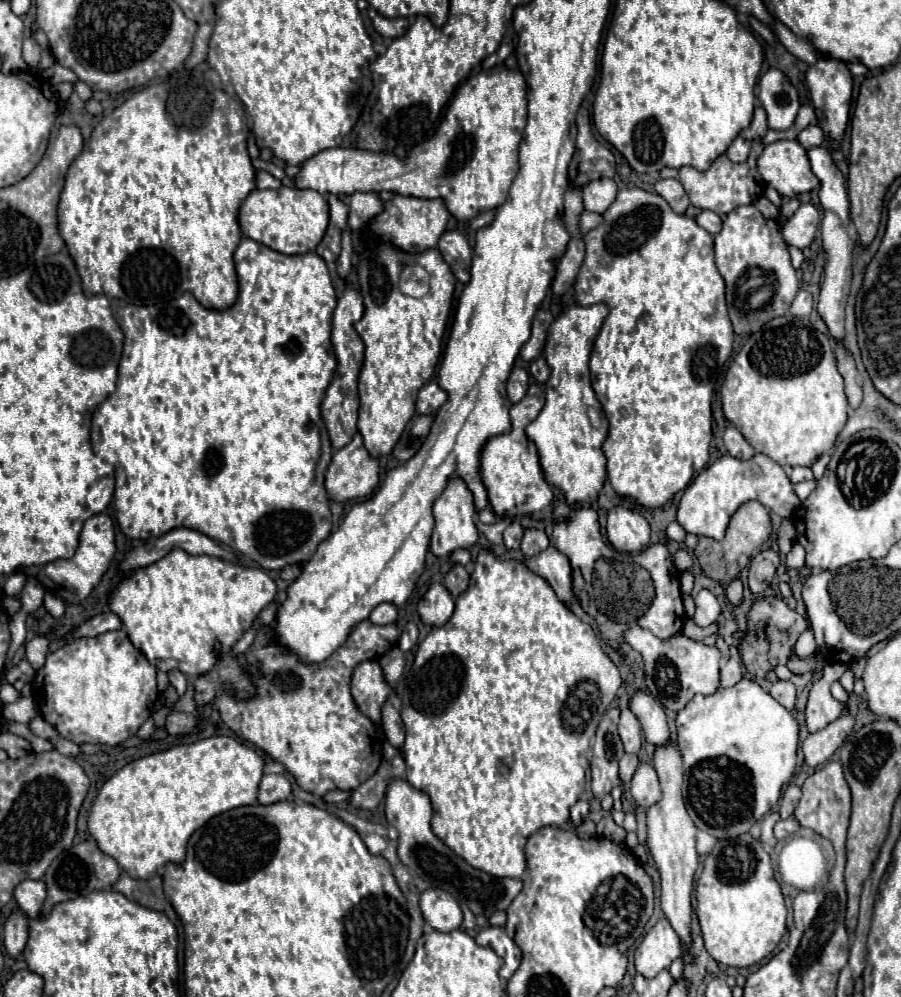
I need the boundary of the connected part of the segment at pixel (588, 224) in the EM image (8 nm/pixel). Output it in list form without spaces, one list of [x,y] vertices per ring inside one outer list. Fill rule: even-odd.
[[[584,210],[584,212],[582,212],[582,216],[580,216],[580,222],[578,222],[580,234],[582,234],[582,236],[586,236],[592,228],[596,228],[596,226],[600,224],[600,220],[602,220],[602,216],[600,216],[600,214],[594,214],[594,212]]]

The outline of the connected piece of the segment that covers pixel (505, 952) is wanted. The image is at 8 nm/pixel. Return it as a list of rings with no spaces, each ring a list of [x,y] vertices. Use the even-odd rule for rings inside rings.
[[[488,926],[482,928],[476,936],[476,944],[492,948],[500,958],[502,958],[502,968],[500,968],[500,978],[508,980],[516,968],[520,966],[522,952],[516,942],[510,938],[504,927]]]

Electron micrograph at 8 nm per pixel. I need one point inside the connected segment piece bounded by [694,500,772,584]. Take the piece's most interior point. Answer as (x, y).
(750, 526)

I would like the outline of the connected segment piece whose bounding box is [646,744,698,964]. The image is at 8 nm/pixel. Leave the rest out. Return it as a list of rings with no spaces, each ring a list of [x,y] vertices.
[[[672,744],[664,748],[654,750],[654,768],[660,778],[662,786],[662,800],[660,804],[654,804],[646,812],[646,826],[648,826],[648,840],[646,846],[654,858],[654,864],[660,872],[660,908],[666,914],[668,922],[672,924],[674,932],[678,934],[682,942],[682,960],[684,964],[692,964],[696,956],[692,954],[692,934],[690,934],[690,918],[692,918],[692,906],[690,906],[690,892],[692,892],[692,882],[694,882],[694,872],[698,868],[698,854],[696,854],[696,826],[692,824],[684,800],[682,800],[682,756],[678,748]]]

